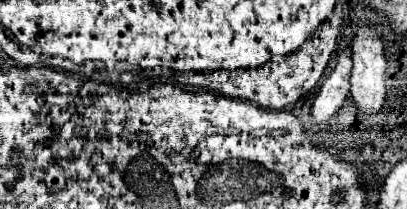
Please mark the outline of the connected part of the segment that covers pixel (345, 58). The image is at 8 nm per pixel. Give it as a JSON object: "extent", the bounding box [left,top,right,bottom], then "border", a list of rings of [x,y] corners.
{"extent":[312,46,352,124],"border":[[[352,46],[340,52],[338,64],[332,70],[332,74],[326,78],[326,82],[320,86],[314,106],[312,106],[312,118],[316,124],[332,118],[344,104],[344,100],[350,94],[350,72],[352,72]]]}

